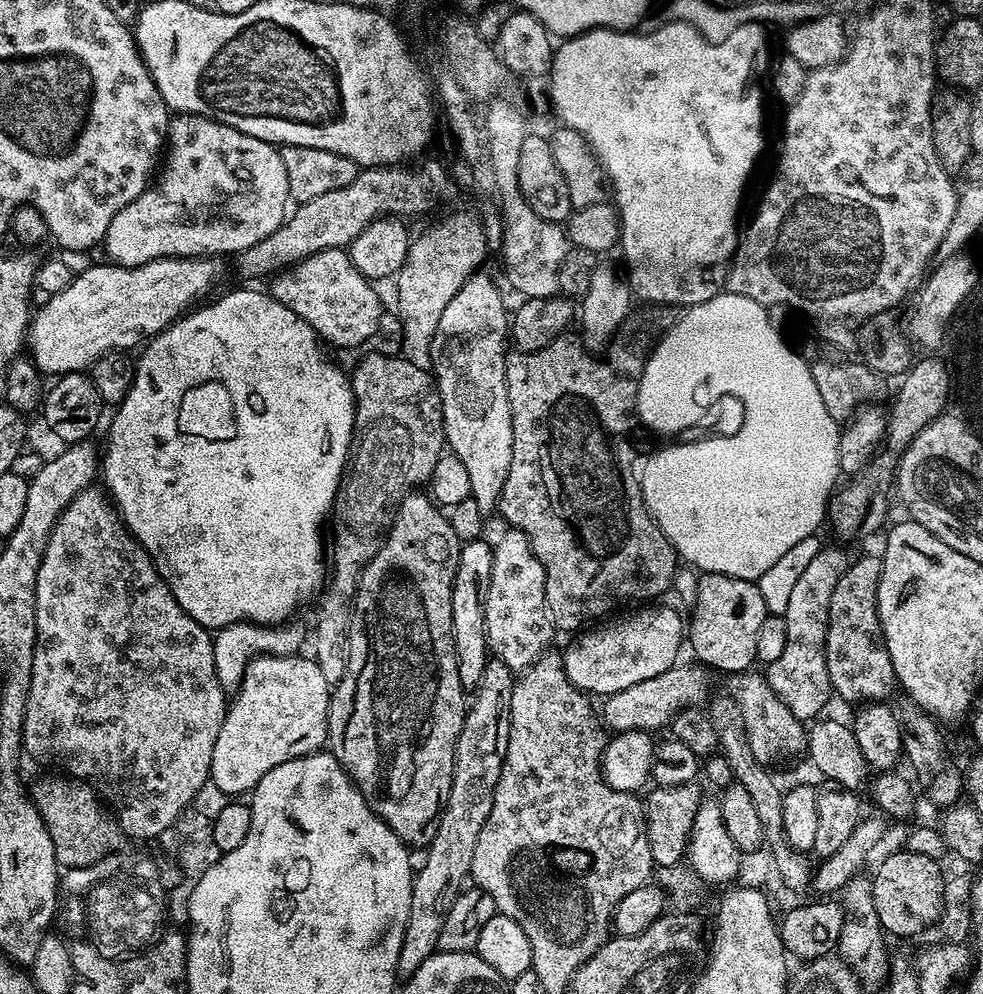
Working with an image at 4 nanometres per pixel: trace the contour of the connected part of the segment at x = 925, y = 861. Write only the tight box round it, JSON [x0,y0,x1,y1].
[870,850,946,937]

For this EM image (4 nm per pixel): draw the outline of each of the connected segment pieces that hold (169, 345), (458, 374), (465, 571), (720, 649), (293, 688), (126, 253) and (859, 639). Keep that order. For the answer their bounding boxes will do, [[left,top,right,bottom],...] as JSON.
[[102,287,356,630],[430,274,514,514],[450,538,493,690],[686,572,770,674],[210,654,330,798],[102,114,290,268],[826,555,898,706]]

